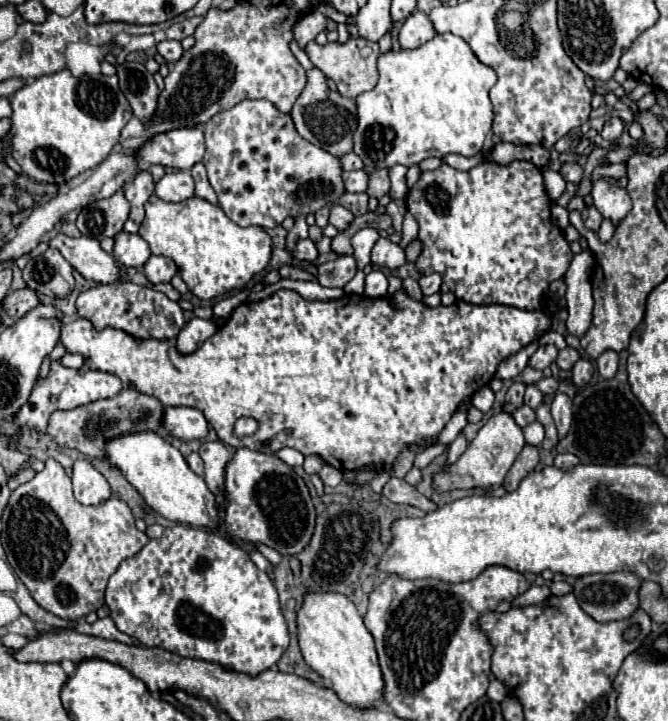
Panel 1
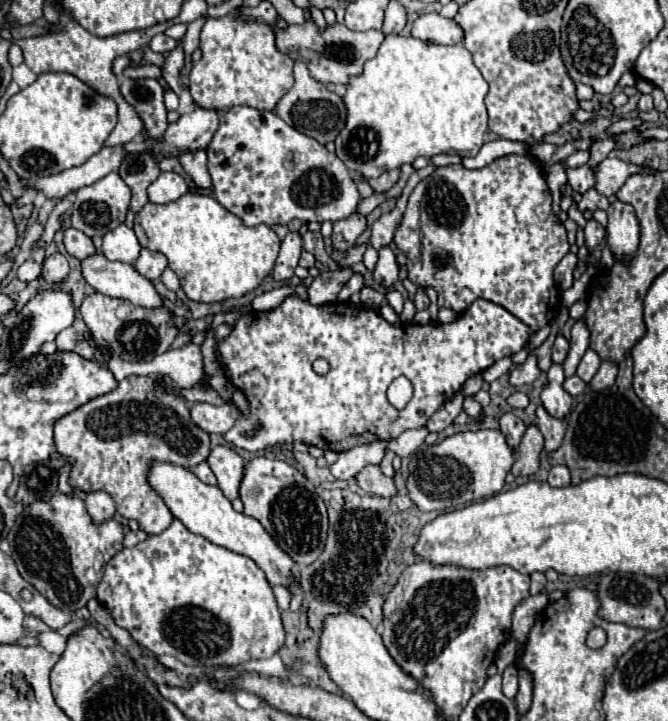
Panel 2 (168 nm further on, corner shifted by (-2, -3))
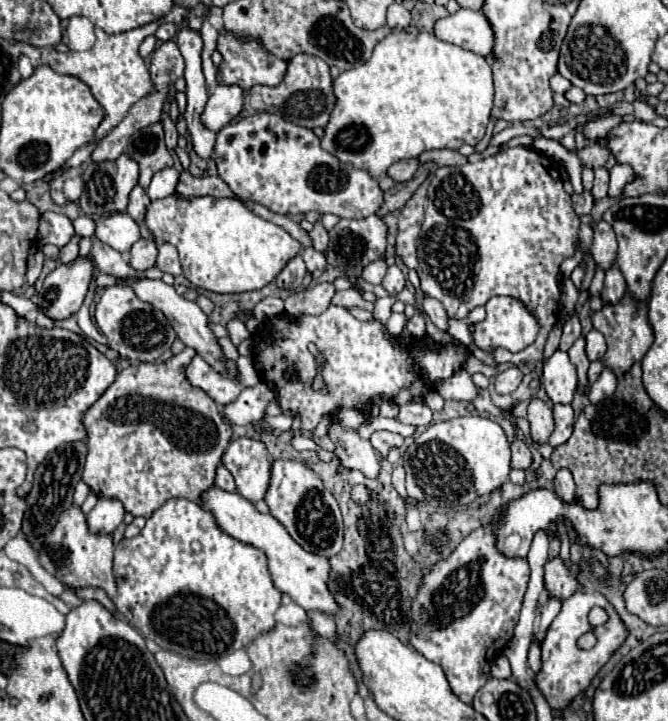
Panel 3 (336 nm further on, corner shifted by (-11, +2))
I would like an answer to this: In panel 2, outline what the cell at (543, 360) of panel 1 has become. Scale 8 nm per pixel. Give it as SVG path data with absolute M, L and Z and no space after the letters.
M528 356L528 360L516 368L510 370L510 376L508 376L508 382L516 388L520 386L526 386L526 384L532 384L536 378L540 376L540 370L538 370L538 364L536 364L536 358L534 356Z

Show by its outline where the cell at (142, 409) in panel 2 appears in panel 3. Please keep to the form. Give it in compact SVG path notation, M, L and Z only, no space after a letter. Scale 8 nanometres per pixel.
M185 347L179 355L173 355L171 359L163 361L163 363L137 363L137 365L129 365L127 369L123 369L117 379L113 381L113 385L85 411L83 415L83 425L85 425L85 431L87 431L87 461L85 461L85 467L83 467L83 475L81 479L91 487L91 491L97 495L97 497L109 497L109 499L119 499L125 509L129 513L133 513L135 517L151 517L165 501L169 499L177 499L177 497L183 497L183 499L189 499L189 501L197 501L199 503L199 495L203 493L203 489L211 487L213 485L213 479L215 479L215 469L217 465L221 463L221 455L223 451L227 449L229 441L231 441L231 425L219 415L219 405L215 401L211 401L211 397L199 389L199 387L193 387L187 377L185 377L185 367L191 363L191 359L195 357L195 349L191 347Z

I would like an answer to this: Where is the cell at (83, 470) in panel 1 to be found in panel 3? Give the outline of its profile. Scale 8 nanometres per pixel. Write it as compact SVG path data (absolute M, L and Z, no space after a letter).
M99 497L97 505L87 513L87 523L93 533L113 533L125 517L125 507L117 499Z

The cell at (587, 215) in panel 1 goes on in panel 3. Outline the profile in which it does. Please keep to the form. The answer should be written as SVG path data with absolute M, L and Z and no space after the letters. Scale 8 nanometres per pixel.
M599 221L597 227L595 227L593 243L591 243L591 255L593 255L593 259L599 267L607 269L615 261L615 253L617 253L615 231L609 223Z

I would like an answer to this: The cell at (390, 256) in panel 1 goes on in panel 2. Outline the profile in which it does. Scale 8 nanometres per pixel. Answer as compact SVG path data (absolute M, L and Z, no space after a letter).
M388 246L378 252L374 280L384 288L392 288L392 284L398 280L398 262L396 262L394 252Z

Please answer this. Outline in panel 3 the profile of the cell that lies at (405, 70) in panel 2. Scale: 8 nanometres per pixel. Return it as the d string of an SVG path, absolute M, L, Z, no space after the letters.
M393 31L375 45L369 61L359 69L343 71L335 79L335 95L335 113L331 113L325 137L321 139L323 149L379 179L397 161L419 157L423 151L431 149L459 149L463 143L475 147L483 139L493 107L491 65L485 57L459 45L439 41L433 33L423 31L413 35Z

